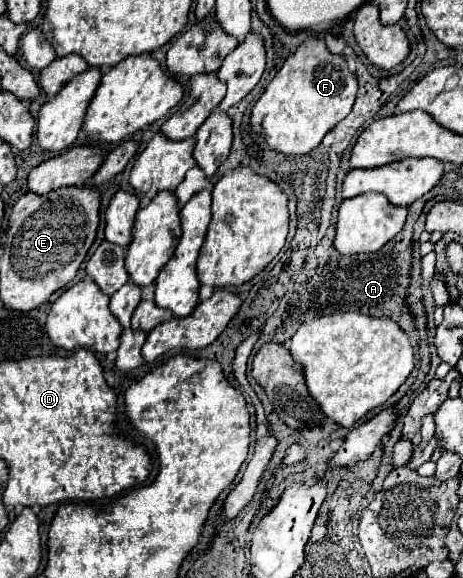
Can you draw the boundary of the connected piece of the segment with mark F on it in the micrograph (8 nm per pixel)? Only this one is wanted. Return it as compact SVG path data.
M308 37L292 53L250 113L250 127L262 135L272 151L284 155L304 155L312 151L322 137L342 121L356 97L356 75L348 71L346 59L326 49L324 39Z

